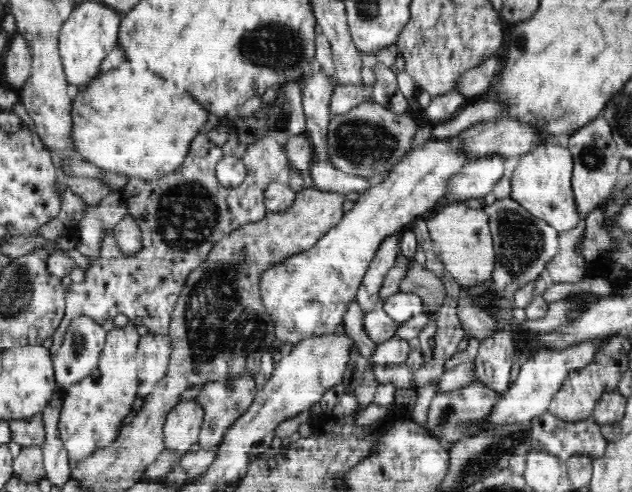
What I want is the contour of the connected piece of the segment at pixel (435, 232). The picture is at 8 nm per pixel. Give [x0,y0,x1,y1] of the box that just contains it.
[426,203,495,288]

